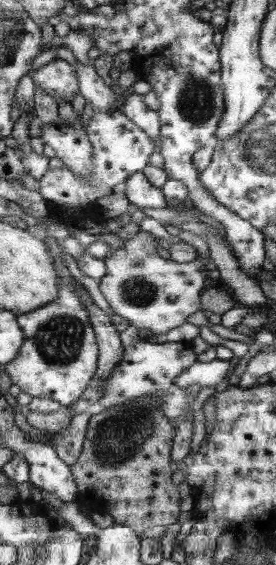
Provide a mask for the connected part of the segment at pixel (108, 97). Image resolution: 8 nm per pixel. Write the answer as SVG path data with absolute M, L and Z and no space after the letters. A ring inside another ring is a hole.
M80 62L72 64L75 67L80 81L80 95L93 107L93 111L107 111L117 109L119 106L119 95L114 88L106 86L104 80L94 69L94 66L86 66Z

